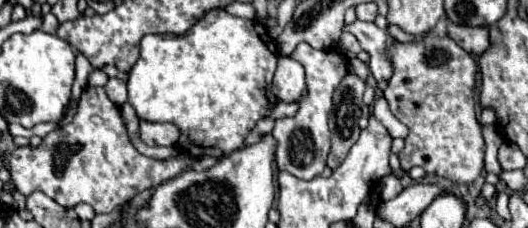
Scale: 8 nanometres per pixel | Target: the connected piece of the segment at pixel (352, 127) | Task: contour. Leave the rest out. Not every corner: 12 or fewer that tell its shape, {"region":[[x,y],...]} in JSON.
{"region":[[347,75],[329,113],[331,151],[337,169],[359,137],[363,85]]}

